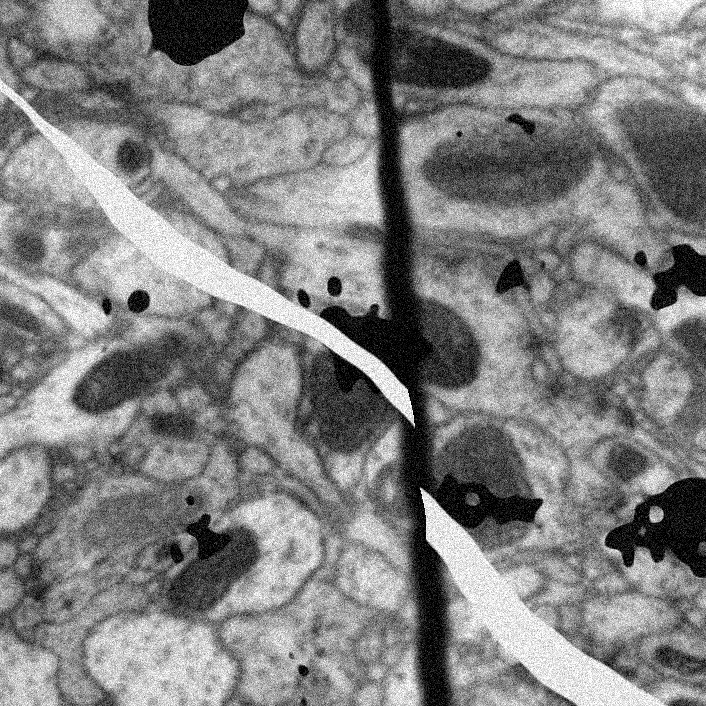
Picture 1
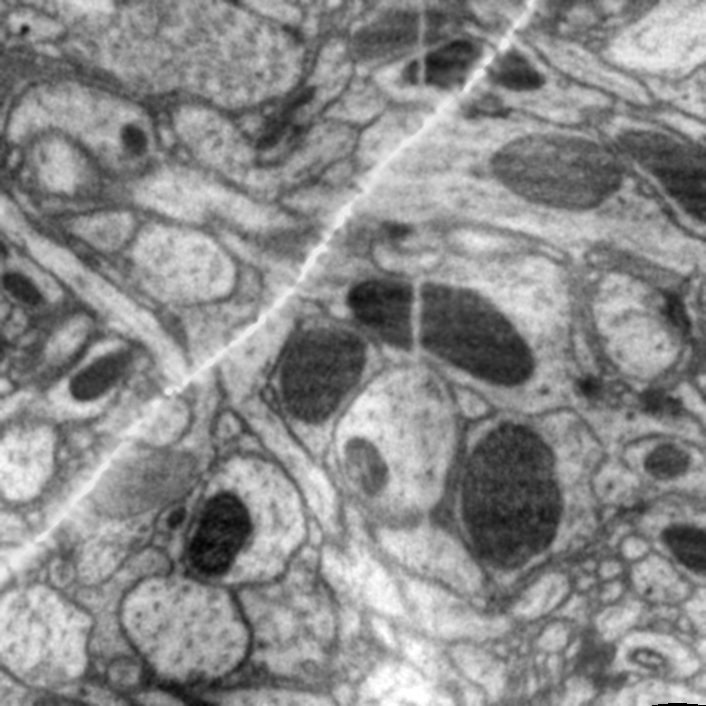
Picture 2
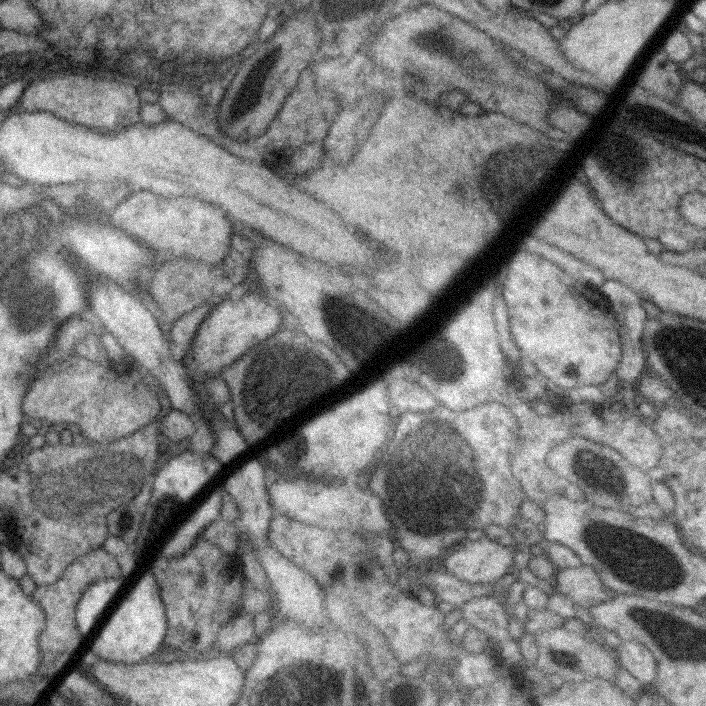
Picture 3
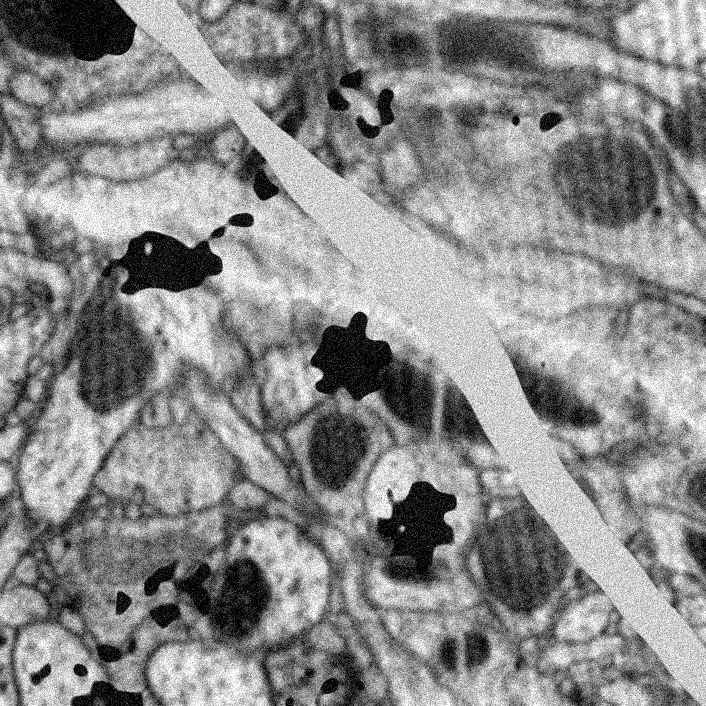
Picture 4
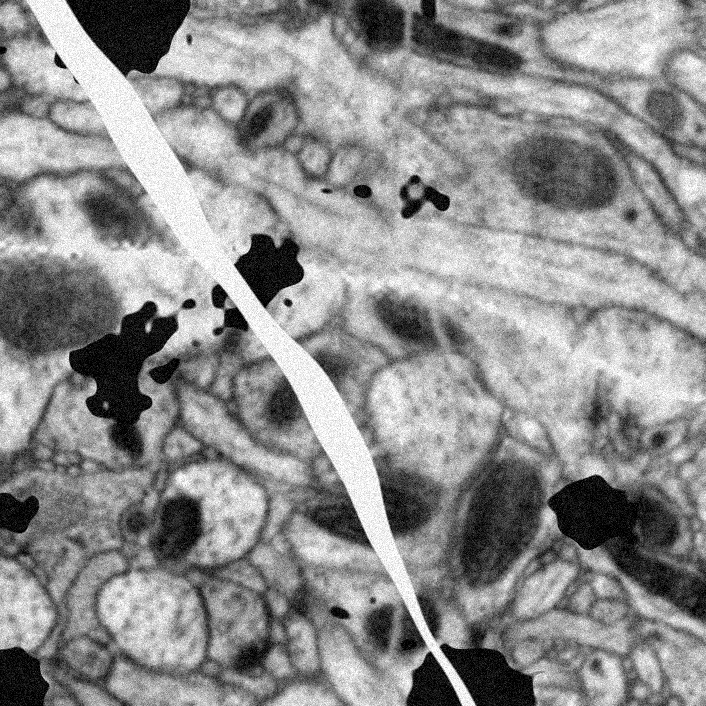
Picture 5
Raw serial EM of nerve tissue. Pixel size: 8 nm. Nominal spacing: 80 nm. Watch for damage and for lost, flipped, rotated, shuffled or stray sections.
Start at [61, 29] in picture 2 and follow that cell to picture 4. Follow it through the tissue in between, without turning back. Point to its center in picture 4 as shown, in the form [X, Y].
[36, 93]

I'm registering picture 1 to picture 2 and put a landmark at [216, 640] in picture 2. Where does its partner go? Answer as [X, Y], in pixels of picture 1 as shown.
[202, 670]

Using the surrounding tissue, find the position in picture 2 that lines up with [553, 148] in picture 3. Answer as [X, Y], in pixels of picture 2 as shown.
[577, 138]

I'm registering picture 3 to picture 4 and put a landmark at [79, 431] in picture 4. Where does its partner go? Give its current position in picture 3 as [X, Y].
[6, 358]

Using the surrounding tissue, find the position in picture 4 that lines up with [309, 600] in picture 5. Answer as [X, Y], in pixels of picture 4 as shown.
[382, 651]

